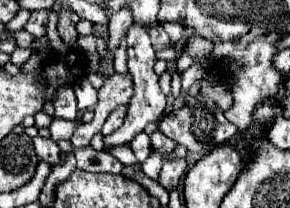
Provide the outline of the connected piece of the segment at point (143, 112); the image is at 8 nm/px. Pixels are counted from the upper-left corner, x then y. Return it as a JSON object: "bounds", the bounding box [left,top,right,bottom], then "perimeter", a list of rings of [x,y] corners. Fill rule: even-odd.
{"bounds":[103,24,165,150],"perimeter":[[[131,24],[129,32],[127,32],[127,66],[129,66],[129,72],[135,80],[135,96],[129,100],[129,110],[127,110],[127,120],[123,124],[123,128],[115,130],[113,134],[105,136],[103,138],[103,148],[109,150],[113,146],[121,146],[121,144],[129,144],[139,132],[145,130],[145,126],[153,120],[157,120],[163,110],[165,110],[165,94],[161,92],[159,88],[159,76],[153,72],[153,64],[155,64],[155,50],[153,50],[153,44],[151,44],[151,38],[149,38],[149,26],[141,26],[141,24]]]}

